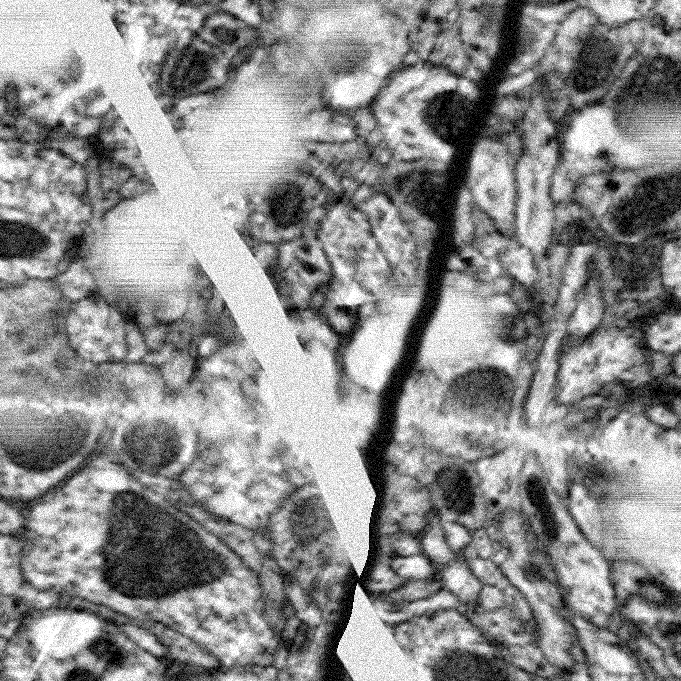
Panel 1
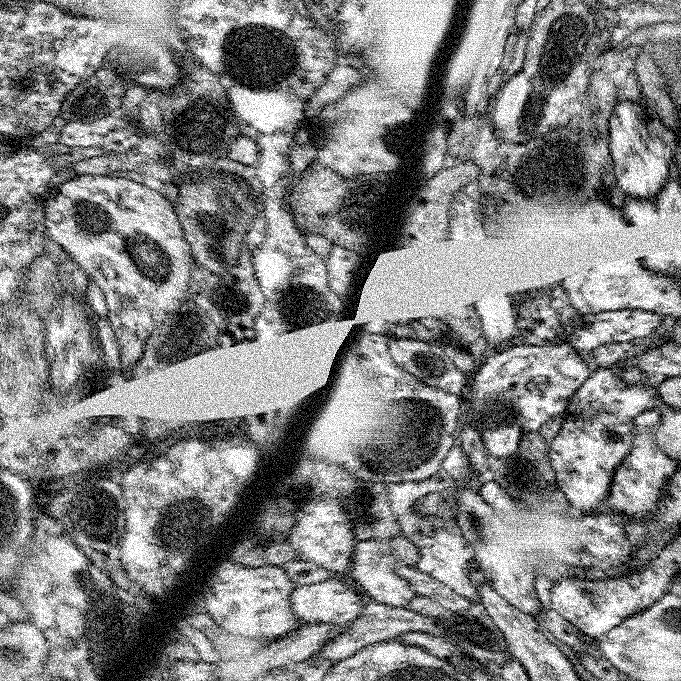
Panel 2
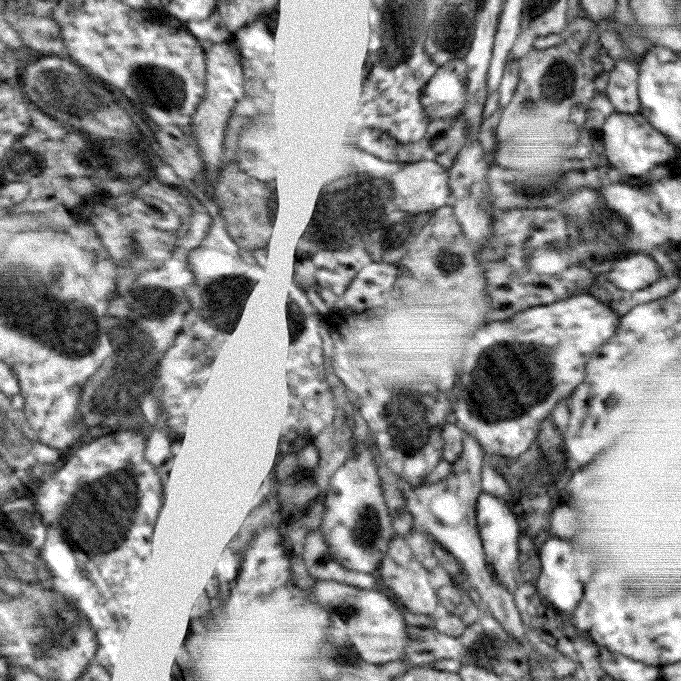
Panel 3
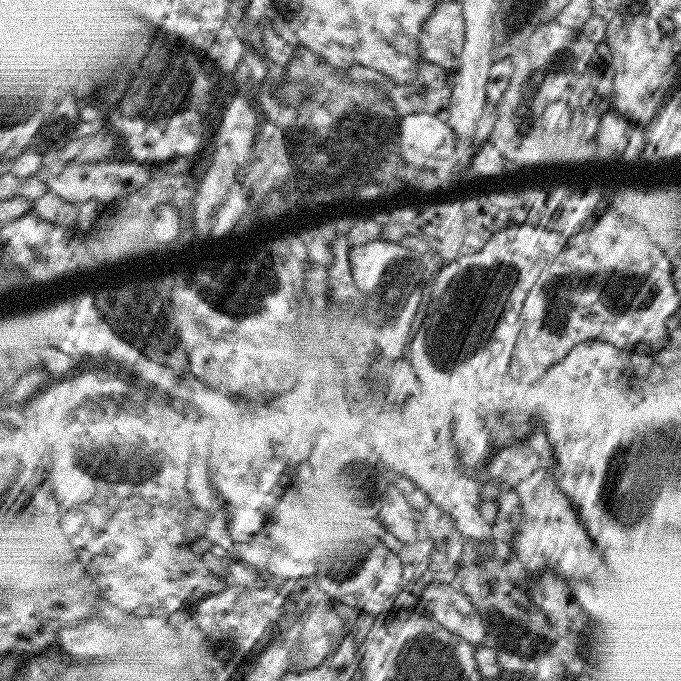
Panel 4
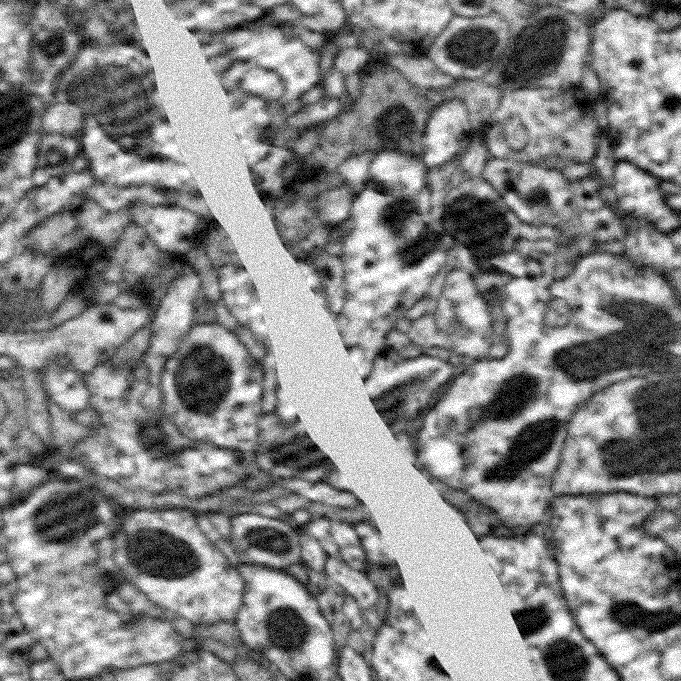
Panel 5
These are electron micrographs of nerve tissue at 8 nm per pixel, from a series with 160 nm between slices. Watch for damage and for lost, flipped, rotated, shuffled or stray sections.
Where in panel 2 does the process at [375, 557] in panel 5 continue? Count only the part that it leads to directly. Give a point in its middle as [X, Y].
[502, 564]

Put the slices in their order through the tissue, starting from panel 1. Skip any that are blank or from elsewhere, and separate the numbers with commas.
1, 2, 3, 4, 5

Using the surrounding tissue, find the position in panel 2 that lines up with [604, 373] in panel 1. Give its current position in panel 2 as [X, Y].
[542, 398]

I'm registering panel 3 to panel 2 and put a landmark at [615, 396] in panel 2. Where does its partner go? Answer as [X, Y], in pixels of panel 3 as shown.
[646, 354]

